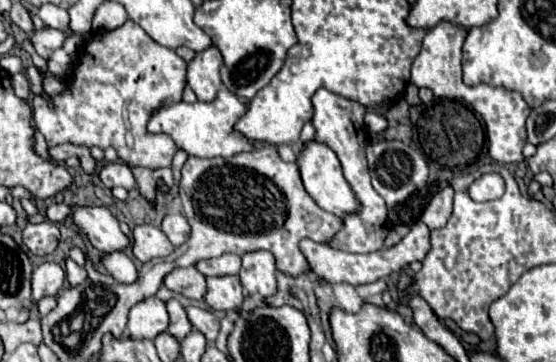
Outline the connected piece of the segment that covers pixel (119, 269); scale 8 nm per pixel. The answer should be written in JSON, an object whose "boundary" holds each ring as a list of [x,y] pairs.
{"boundary":[[[126,253],[104,255],[104,267],[118,283],[134,283],[138,277],[138,269]]]}

